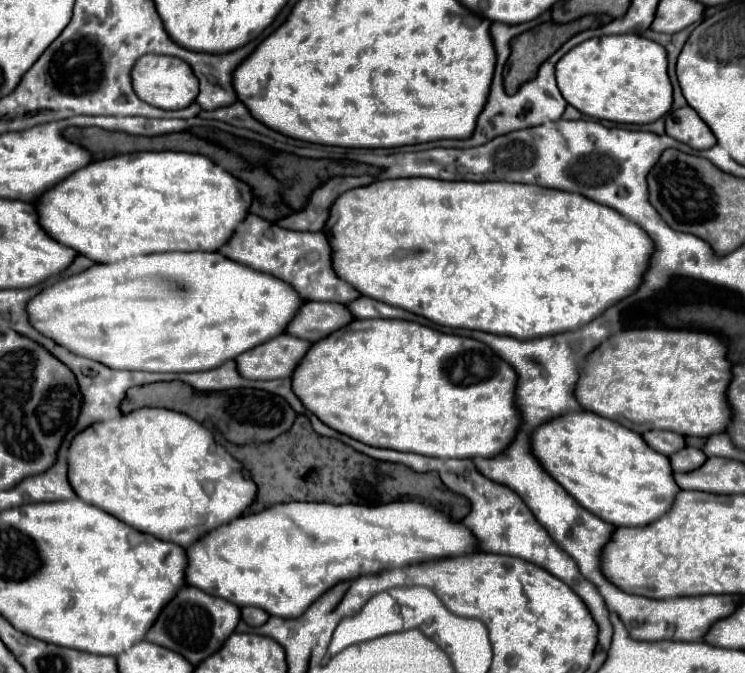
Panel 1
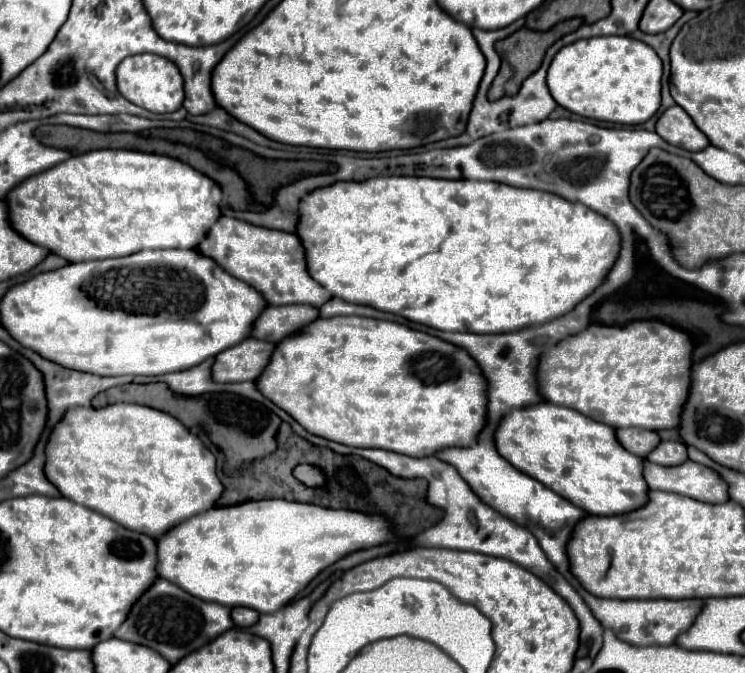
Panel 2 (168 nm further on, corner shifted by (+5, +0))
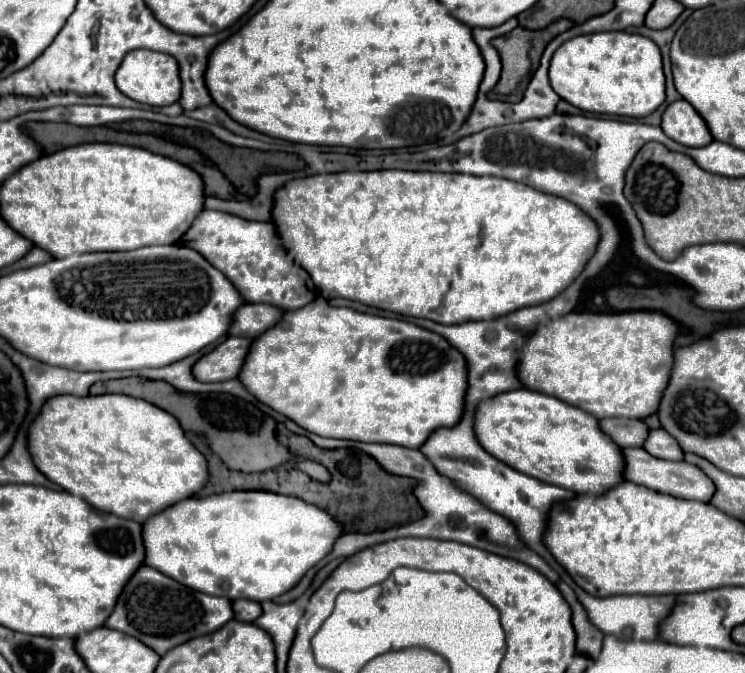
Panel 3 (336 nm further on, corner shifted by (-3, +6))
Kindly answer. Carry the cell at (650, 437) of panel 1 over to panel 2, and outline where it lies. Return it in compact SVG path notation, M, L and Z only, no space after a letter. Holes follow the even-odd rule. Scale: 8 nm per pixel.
M626 427L626 429L616 429L616 437L620 441L620 445L638 455L638 457L646 457L658 443L660 437L654 431L648 429L640 429L640 427Z

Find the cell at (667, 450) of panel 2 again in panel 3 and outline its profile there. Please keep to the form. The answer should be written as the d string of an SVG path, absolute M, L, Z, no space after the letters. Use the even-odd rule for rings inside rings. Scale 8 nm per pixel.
M664 429L650 431L650 437L646 439L644 449L658 459L670 459L670 461L678 461L678 455L684 455L678 441L670 437L670 433L666 433Z

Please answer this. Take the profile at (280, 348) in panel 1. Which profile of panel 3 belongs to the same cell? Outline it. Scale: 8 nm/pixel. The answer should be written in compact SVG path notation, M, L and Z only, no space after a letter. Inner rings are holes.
M228 337L194 365L194 375L198 377L198 381L206 381L206 383L236 379L242 371L250 345L252 339Z

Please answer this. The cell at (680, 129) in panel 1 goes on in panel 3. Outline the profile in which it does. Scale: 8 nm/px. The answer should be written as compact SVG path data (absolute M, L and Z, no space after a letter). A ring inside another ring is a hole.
M680 99L666 107L662 115L662 131L686 147L704 147L712 141L712 135L706 127L706 121L694 111L694 107Z

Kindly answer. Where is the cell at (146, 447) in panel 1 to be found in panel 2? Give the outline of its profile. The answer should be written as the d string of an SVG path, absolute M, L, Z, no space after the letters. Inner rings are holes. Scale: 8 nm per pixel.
M114 403L102 409L72 407L48 435L44 475L66 499L152 539L162 537L180 521L214 507L224 489L214 473L214 455L198 437L194 437L178 419L134 403Z

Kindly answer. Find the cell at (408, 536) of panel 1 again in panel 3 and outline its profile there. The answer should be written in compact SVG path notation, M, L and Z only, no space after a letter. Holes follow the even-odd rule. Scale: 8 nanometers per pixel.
M230 491L200 499L192 497L190 501L172 505L172 509L166 509L166 513L158 513L158 517L150 517L150 521L144 525L144 563L202 593L228 597L230 601L238 597L270 601L290 591L312 565L324 559L340 535L342 525L330 513L312 503L304 503L298 497L286 497L268 491Z

